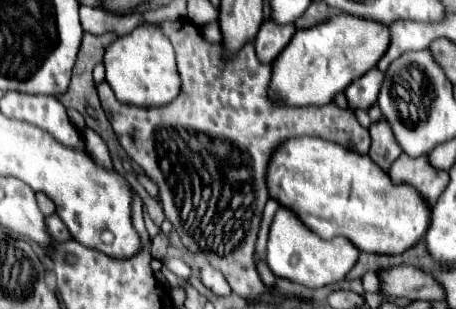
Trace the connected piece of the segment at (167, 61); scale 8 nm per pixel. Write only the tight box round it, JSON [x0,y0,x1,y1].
[105,23,181,107]

